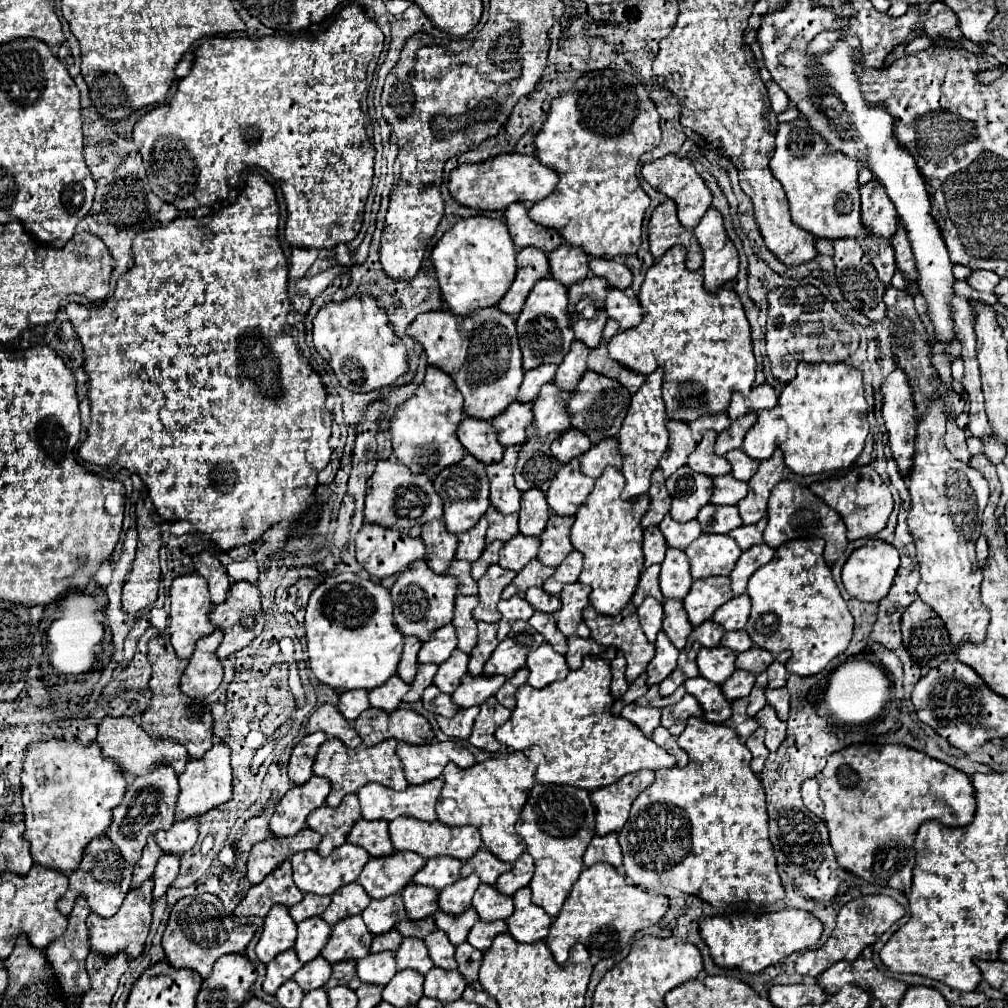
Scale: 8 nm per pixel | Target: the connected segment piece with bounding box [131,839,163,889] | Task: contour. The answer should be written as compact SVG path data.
M149 839L149 843L145 845L145 851L141 855L141 859L137 861L137 865L133 867L133 879L131 879L131 887L139 887L145 879L153 877L153 871L155 871L155 865L157 865L157 859L163 855L163 851L157 847L155 839Z

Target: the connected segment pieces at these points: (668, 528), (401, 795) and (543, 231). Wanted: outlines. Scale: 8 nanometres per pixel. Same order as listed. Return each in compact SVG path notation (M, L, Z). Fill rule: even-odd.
M665 515L665 519L659 523L659 529L665 535L667 545L675 547L675 549L685 549L691 541L695 541L701 535L701 527L699 527L697 519L679 523L679 521L671 519L669 515Z
M437 777L433 781L427 781L423 785L407 785L405 791L393 791L381 783L367 783L365 787L361 787L361 791L357 793L359 801L361 801L361 813L365 819L375 821L375 819L385 819L385 821L393 821L401 815L407 817L415 817L421 821L435 821L435 803L439 799L439 793L443 789L443 779Z
M513 203L505 211L505 221L511 233L515 247L537 247L545 253L557 249L563 243L563 237L553 227L541 227L539 223L531 221L527 215L527 207L521 203Z

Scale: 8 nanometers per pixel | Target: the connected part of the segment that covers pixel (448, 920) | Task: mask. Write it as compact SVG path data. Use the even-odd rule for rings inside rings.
M473 907L461 915L449 915L449 913L437 911L433 917L437 923L437 929L445 931L453 945L461 945L467 939L467 933L471 931L471 927L479 921L479 915L477 911L473 911Z

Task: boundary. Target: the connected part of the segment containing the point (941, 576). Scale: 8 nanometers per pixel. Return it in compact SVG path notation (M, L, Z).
M939 397L929 399L927 413L917 421L913 467L905 477L911 495L907 525L915 539L921 569L917 593L943 619L957 649L961 641L977 643L985 639L989 625L989 611L979 601L983 573L975 559L975 541L981 535L981 515L989 499L989 485L981 473L957 461L945 447L945 421L945 403Z

